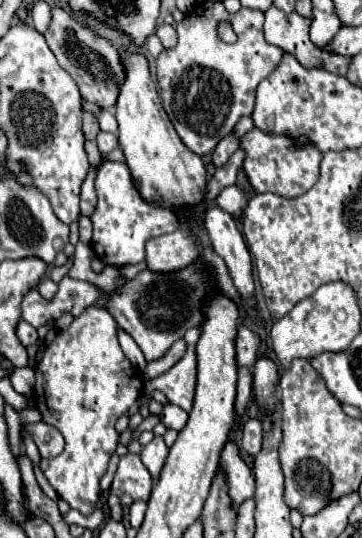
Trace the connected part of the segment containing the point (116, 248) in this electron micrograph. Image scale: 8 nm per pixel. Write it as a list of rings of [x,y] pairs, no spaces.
[[[103,162],[97,170],[95,178],[95,190],[99,196],[99,202],[91,214],[93,222],[93,240],[91,248],[97,254],[97,258],[111,266],[125,266],[125,264],[137,264],[145,260],[145,242],[153,236],[161,236],[167,232],[175,232],[185,224],[185,216],[179,210],[167,210],[159,208],[155,204],[147,204],[139,192],[133,186],[131,174],[127,164],[119,162]]]

